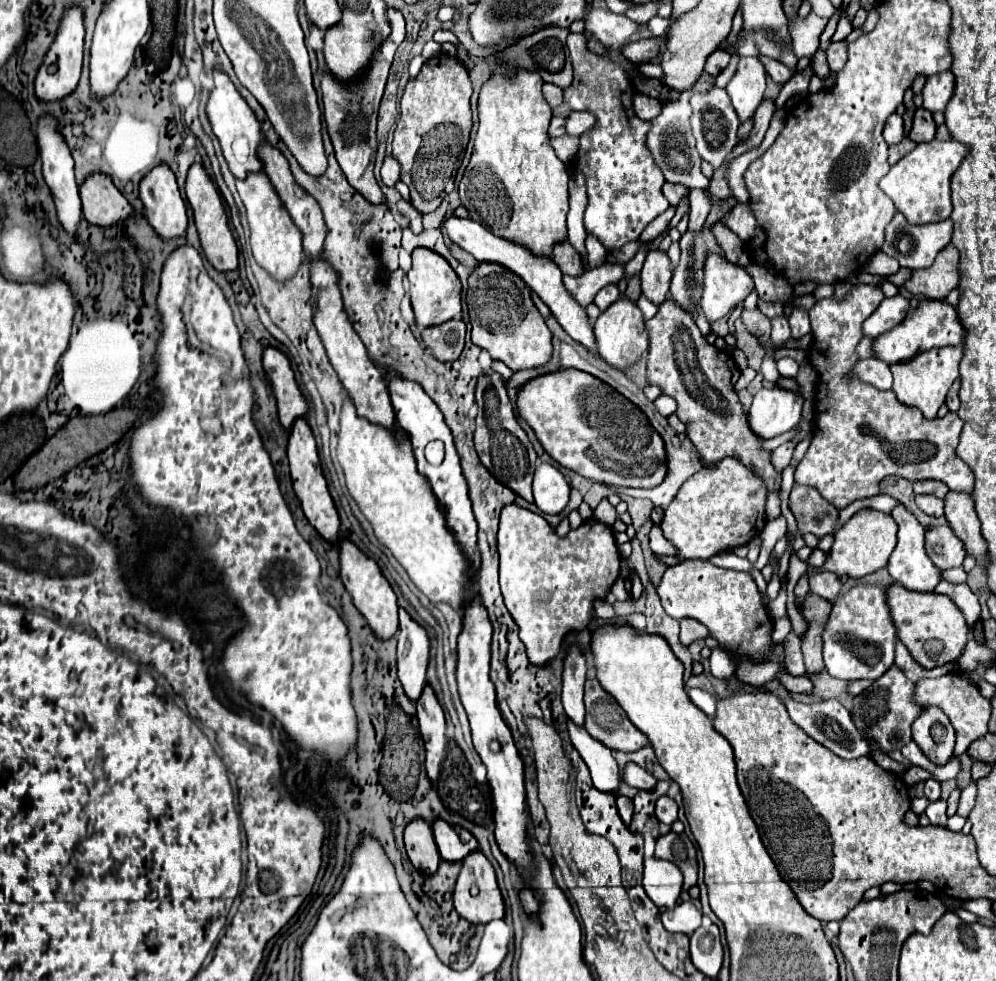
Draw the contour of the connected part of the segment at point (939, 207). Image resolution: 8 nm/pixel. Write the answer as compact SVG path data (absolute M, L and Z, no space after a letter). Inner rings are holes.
M929 141L919 143L911 153L907 153L891 171L881 179L879 187L891 197L897 211L907 217L911 225L925 225L943 221L951 215L951 177L965 159L969 147L963 147L959 141Z

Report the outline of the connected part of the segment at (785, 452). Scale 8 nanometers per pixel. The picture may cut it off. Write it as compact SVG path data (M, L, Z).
M787 441L783 443L781 447L777 447L771 455L771 461L777 469L785 469L789 463L791 463L791 457L793 457L793 451L795 451L795 443L793 441Z

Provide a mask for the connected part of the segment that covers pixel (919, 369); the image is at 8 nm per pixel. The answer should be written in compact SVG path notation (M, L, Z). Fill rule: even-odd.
M939 347L939 349L929 349L925 353L919 353L911 361L891 365L893 391L895 391L897 399L905 405L913 405L913 407L921 409L925 419L937 417L937 411L945 403L945 395L947 395L949 387L959 377L961 355L963 355L963 351L959 351L957 347Z

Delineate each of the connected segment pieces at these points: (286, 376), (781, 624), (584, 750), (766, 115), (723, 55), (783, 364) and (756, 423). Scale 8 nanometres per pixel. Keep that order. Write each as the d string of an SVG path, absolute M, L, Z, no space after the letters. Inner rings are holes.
M275 347L263 349L261 359L263 359L265 375L269 377L273 391L275 391L275 397L277 397L281 425L285 429L291 429L291 425L297 417L307 415L307 403L305 403L305 399L295 383L295 375L293 375L293 369L289 365L289 359Z
M779 617L775 619L775 631L773 631L773 641L783 643L783 639L789 635L789 617Z
M567 719L567 731L573 747L579 751L579 755L583 757L583 761L591 771L593 785L599 791L615 793L619 783L619 769L617 769L613 751L609 747L603 747L603 743L599 743L597 739L591 739L585 727L571 723L571 719Z
M763 99L763 101L761 101L761 105L757 107L757 111L755 111L755 115L753 115L753 131L751 131L749 139L743 141L741 145L737 145L737 147L731 151L731 155L727 155L725 161L731 161L733 157L737 157L737 155L741 155L741 153L745 153L745 151L757 147L757 145L763 141L765 131L767 131L767 127L769 127L769 121L771 121L775 109L777 109L777 107L775 107L775 101L773 101L773 99Z
M723 49L713 51L713 53L707 57L707 63L705 63L705 73L709 73L709 75L717 75L721 69L725 69L725 67L727 67L729 57L731 57L731 55L729 55L727 51L723 51Z
M781 357L777 361L777 367L779 367L779 373L785 375L785 377L795 377L797 371L799 371L799 365L793 357Z
M781 387L761 389L749 409L749 425L763 439L781 435L799 423L803 401L803 395Z

